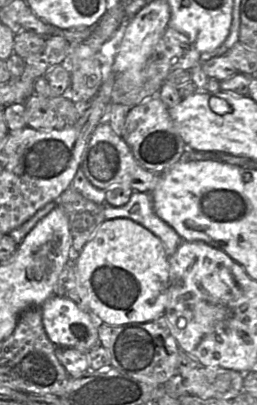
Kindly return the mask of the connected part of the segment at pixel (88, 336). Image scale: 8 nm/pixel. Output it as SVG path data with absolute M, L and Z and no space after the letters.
M54 294L40 310L45 332L57 347L88 353L99 344L98 327L92 322L90 312L82 310L74 301Z

